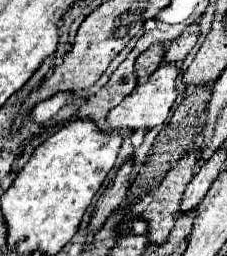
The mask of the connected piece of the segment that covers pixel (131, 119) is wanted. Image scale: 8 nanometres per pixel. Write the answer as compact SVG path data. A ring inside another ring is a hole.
M165 64L159 66L151 78L143 84L139 84L131 96L127 96L127 100L123 100L123 104L115 106L109 114L107 114L107 124L111 130L151 130L155 126L161 126L167 120L169 108L173 104L173 100L177 98L175 94L175 78L179 74L179 68L175 64Z

